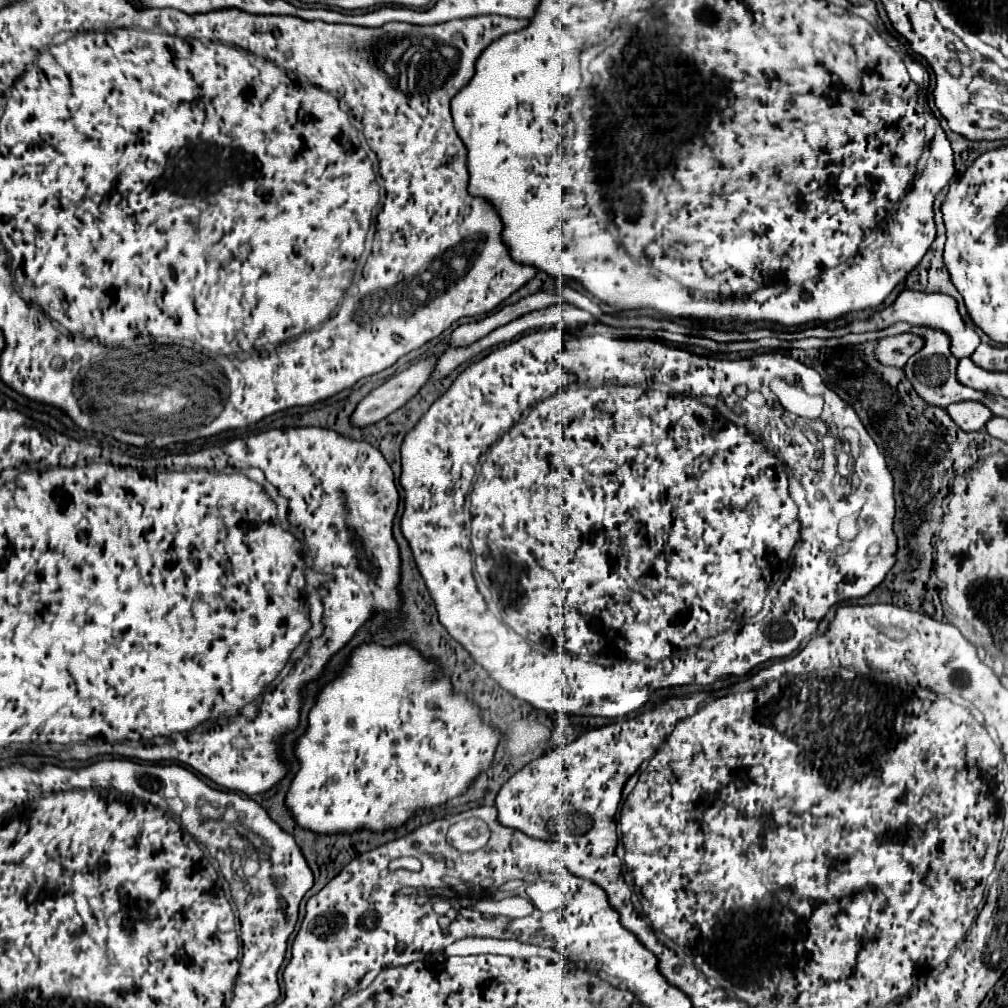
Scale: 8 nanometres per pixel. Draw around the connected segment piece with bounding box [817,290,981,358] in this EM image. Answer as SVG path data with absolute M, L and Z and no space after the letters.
M903 290L897 300L883 308L881 312L875 312L869 320L861 320L861 322L853 322L841 330L825 330L825 328L819 328L817 332L817 338L829 338L829 336L843 336L843 334L849 334L849 332L871 332L871 330L883 330L887 326L893 326L897 322L907 322L911 326L927 326L927 328L933 328L933 330L941 330L949 336L951 340L951 354L955 358L967 358L969 352L973 352L973 348L977 348L977 344L981 342L979 336L975 334L975 330L967 328L967 324L961 320L959 316L959 310L957 310L957 302L947 296L947 294L927 294L927 292L915 292L915 290Z

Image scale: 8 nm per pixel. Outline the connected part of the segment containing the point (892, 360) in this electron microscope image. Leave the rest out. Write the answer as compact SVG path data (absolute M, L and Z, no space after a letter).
M899 334L893 338L883 338L875 346L875 358L883 366L897 366L903 368L909 356L921 348L921 338L913 334Z

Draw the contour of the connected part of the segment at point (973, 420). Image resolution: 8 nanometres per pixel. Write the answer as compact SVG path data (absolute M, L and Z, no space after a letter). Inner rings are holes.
M957 402L957 404L949 404L945 410L951 416L951 420L965 432L983 430L985 420L993 416L989 408L985 408L979 402Z

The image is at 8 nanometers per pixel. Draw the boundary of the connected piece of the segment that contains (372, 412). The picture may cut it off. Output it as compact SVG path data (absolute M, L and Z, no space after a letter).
M423 358L411 368L403 370L401 374L389 378L385 384L379 388L371 390L355 408L351 414L349 422L355 428L365 428L371 424L377 424L379 420L387 418L395 410L399 410L409 398L413 398L421 386L425 386L431 368L435 360L433 358Z

